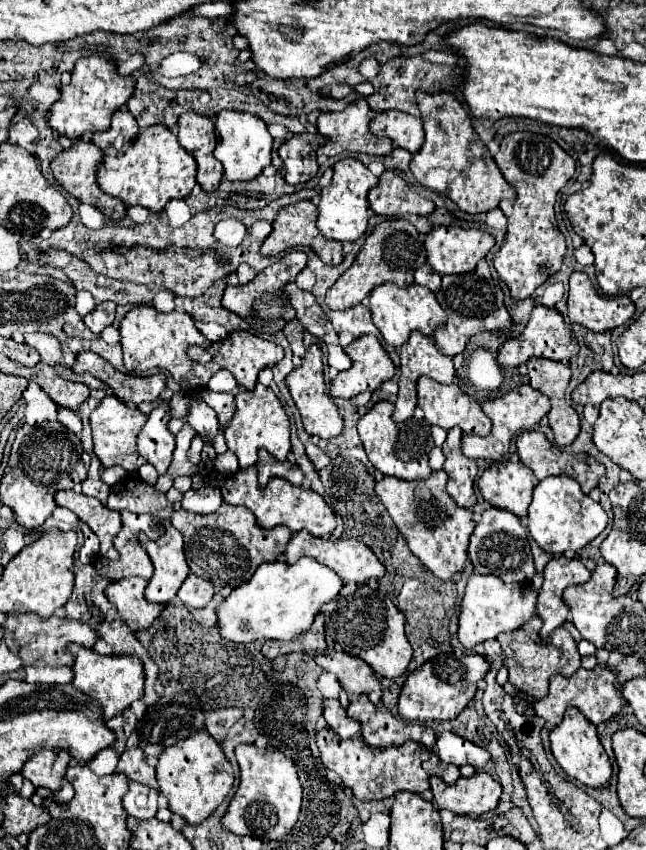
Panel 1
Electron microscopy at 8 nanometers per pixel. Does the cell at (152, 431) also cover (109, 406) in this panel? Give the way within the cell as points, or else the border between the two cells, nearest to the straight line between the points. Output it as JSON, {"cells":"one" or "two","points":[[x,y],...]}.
{"cells":"two","points":[[147,416],[146,424],[142,427],[137,438],[138,451],[147,462]]}

